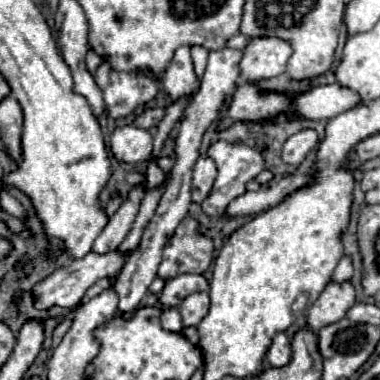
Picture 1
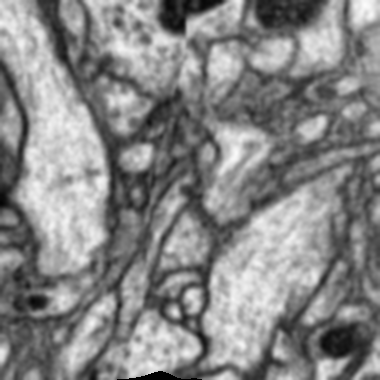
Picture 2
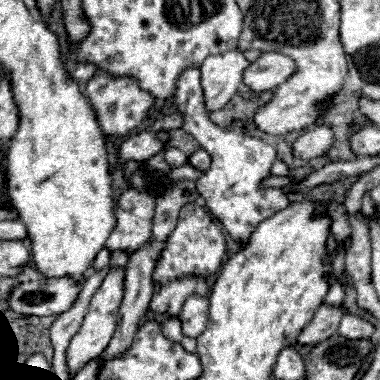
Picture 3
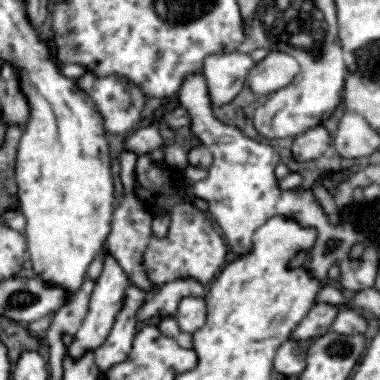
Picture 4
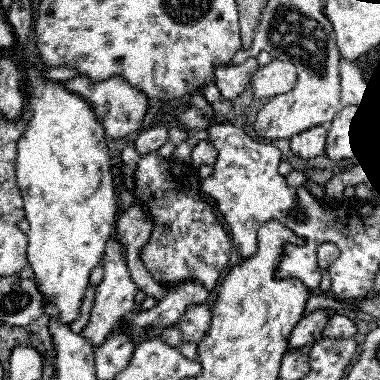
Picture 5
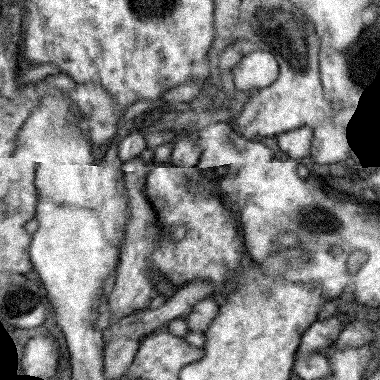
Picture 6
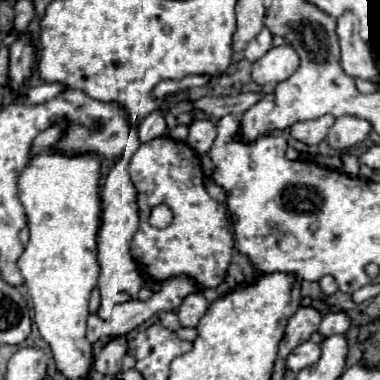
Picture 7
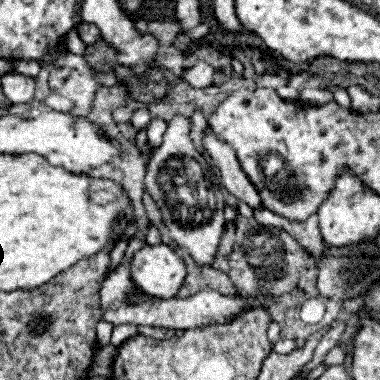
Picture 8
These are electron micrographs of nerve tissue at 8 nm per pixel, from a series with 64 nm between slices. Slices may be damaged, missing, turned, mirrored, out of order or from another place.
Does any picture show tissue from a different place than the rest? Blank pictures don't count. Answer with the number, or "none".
8

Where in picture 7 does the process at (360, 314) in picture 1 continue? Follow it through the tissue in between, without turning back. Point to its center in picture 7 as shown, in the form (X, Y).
(334, 324)

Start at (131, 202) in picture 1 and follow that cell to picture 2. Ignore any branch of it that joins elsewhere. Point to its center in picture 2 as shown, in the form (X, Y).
(102, 263)

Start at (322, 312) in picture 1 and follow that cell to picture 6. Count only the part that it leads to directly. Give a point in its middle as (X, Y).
(324, 334)

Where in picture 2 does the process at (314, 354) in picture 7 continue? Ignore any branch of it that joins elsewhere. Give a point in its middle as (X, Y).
(283, 350)

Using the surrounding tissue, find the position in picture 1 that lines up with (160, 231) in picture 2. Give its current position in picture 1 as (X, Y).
(161, 235)

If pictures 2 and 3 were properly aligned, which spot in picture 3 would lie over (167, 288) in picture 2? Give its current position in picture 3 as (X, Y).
(170, 297)

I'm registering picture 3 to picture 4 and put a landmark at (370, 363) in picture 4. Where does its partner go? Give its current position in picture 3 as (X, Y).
(370, 372)

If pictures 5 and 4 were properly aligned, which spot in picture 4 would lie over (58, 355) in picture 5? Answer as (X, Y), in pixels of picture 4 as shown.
(60, 353)

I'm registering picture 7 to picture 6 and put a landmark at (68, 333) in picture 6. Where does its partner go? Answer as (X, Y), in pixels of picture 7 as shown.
(54, 347)

